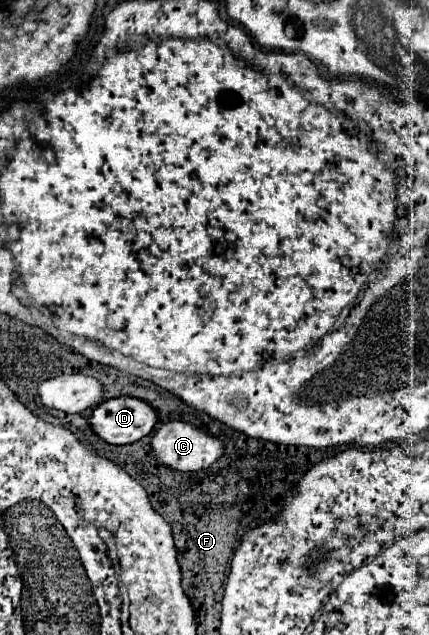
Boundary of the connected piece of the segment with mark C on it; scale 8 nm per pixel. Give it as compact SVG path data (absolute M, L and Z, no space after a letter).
M187 422L163 424L153 434L149 446L151 446L151 452L159 464L163 464L171 470L177 470L177 472L197 472L197 470L209 468L223 454L223 444L215 436L211 436L209 432L203 432L201 428L187 424Z

